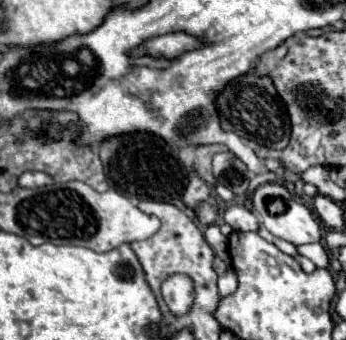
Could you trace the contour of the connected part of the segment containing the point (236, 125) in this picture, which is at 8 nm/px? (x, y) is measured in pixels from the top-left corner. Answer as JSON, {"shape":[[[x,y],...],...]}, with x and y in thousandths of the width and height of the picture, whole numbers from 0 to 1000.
{"shape":[[[717,209],[711,221],[671,232],[630,279],[624,315],[636,338],[636,374],[647,385],[671,385],[705,409],[740,415],[775,438],[821,438],[838,415],[838,338],[821,297],[803,285],[803,268],[775,221],[734,221]]]}

